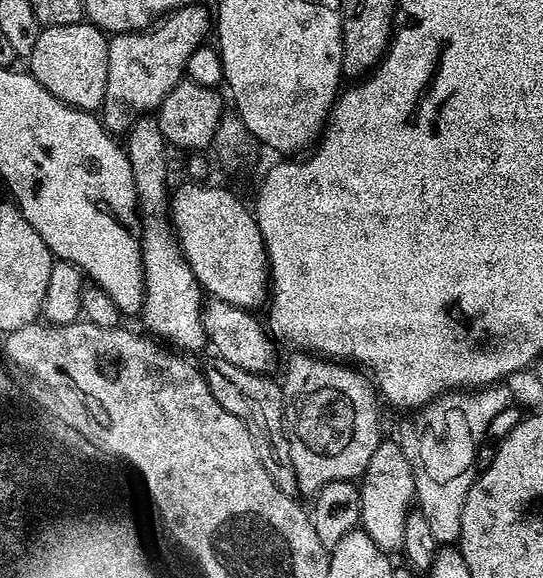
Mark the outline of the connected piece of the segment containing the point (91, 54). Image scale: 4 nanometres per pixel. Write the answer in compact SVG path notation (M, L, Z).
M92 23L47 25L35 43L35 51L27 59L27 69L55 99L76 109L97 111L105 104L108 54L109 37L105 30Z

